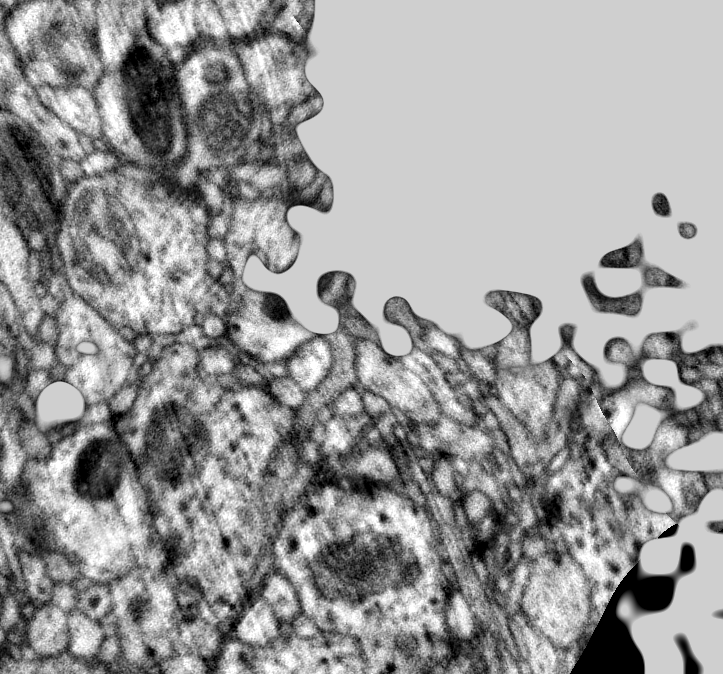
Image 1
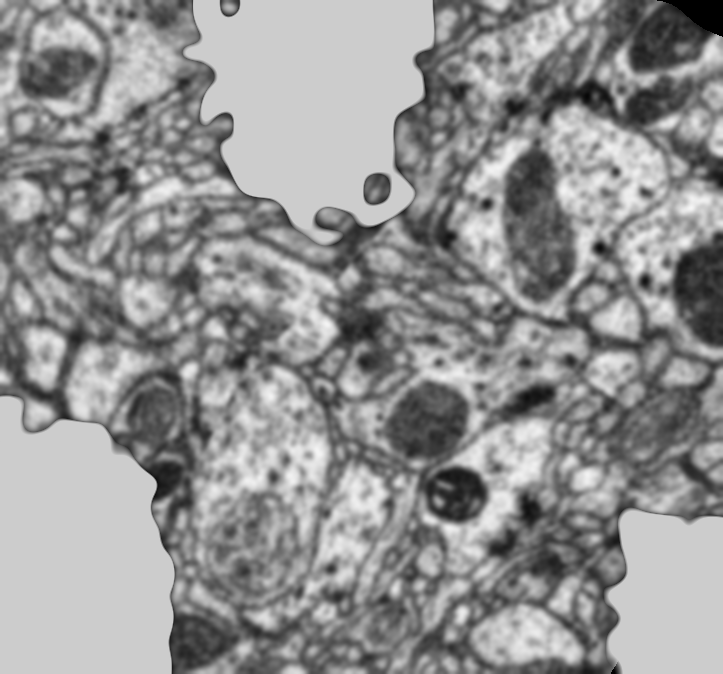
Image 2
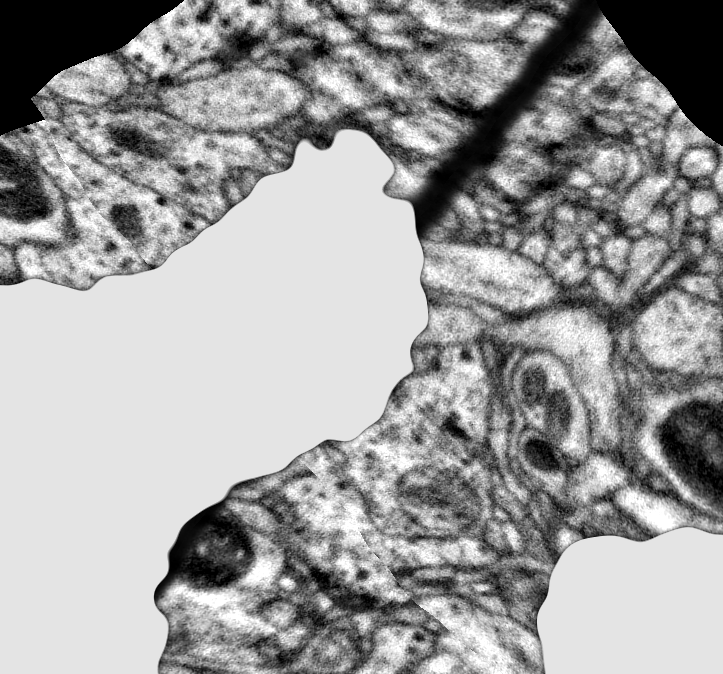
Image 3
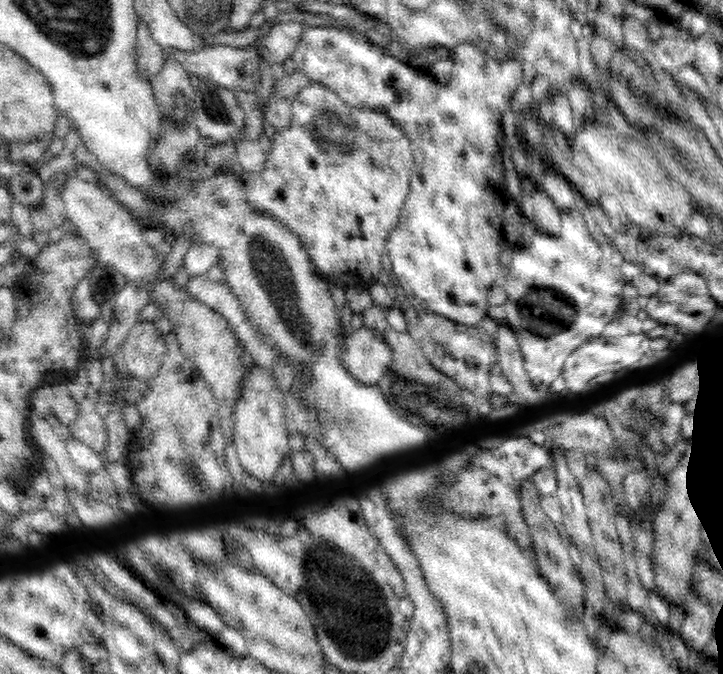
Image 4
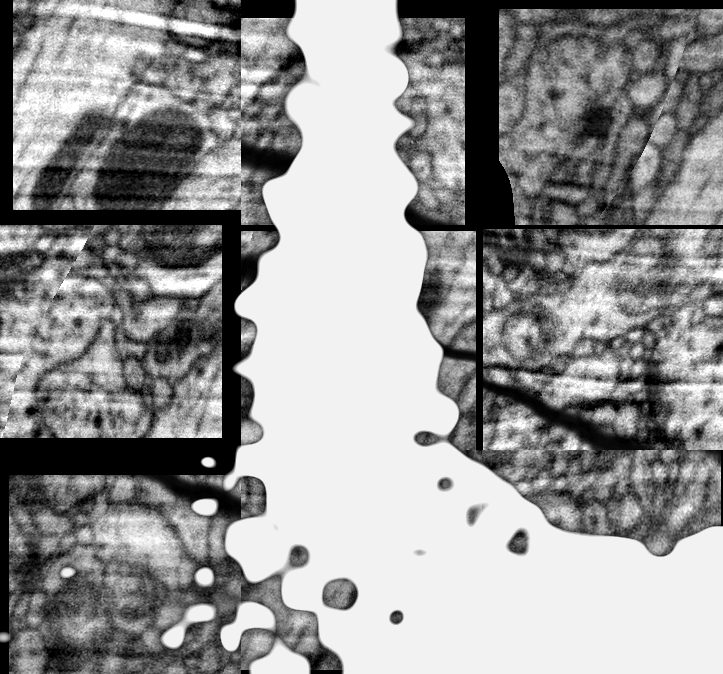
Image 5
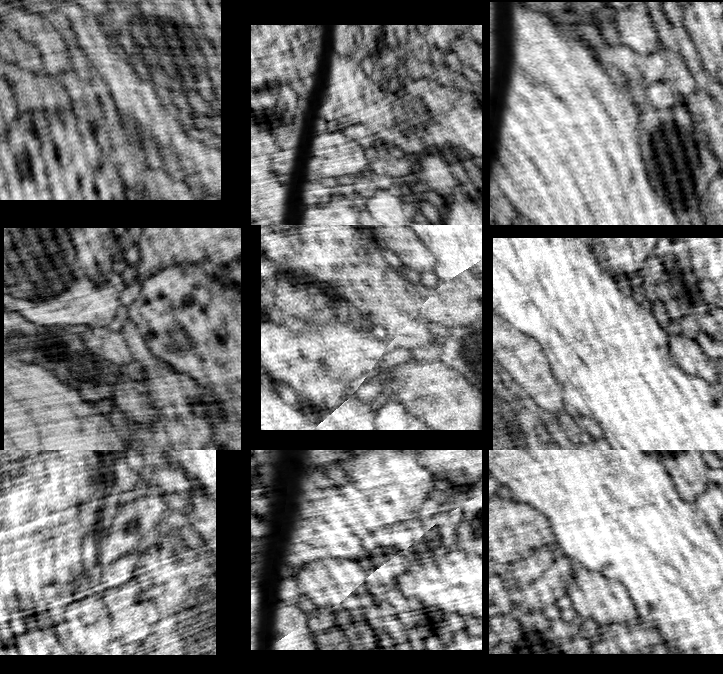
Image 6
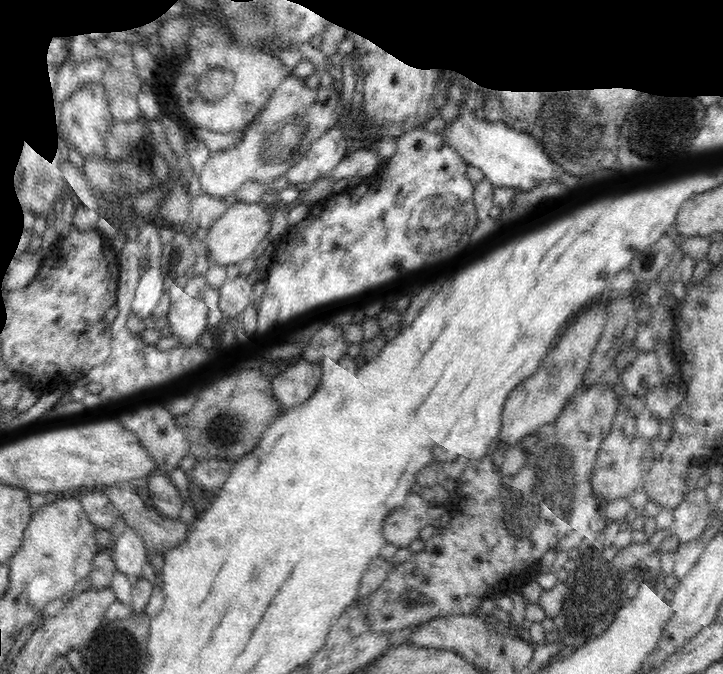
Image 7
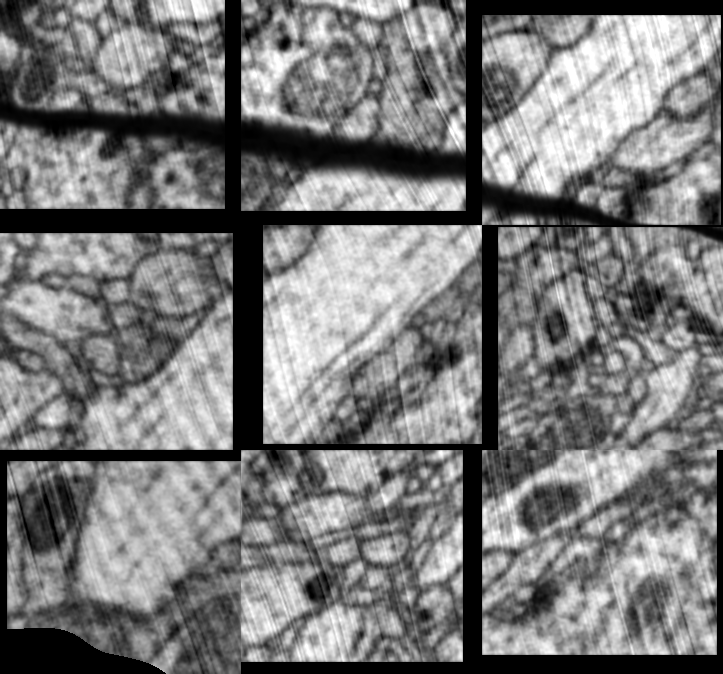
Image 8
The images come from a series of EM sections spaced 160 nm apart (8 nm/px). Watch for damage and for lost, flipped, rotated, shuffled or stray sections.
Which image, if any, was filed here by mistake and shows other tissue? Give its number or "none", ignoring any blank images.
none

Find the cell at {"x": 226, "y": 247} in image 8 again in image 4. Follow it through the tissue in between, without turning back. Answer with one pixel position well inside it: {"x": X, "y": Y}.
{"x": 364, "y": 355}

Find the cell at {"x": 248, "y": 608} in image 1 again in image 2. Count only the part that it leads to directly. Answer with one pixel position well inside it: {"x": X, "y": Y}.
{"x": 621, "y": 321}

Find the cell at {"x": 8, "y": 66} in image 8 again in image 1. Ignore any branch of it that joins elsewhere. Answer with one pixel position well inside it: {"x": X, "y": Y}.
{"x": 86, "y": 639}

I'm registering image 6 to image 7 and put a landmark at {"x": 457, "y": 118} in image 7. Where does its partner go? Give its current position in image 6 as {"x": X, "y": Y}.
{"x": 147, "y": 253}

